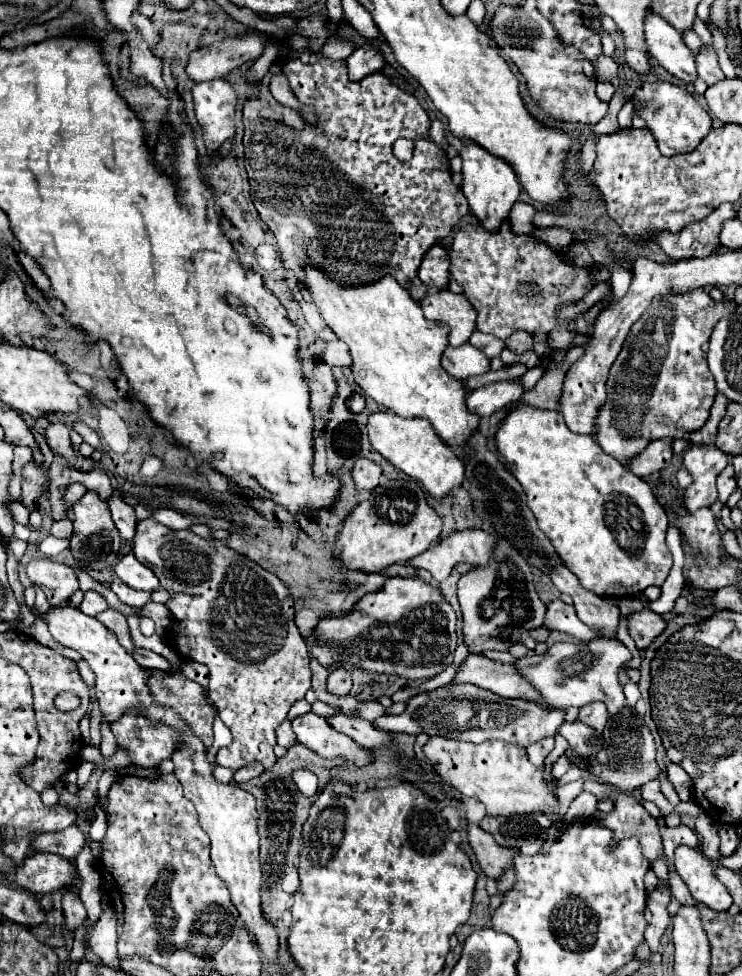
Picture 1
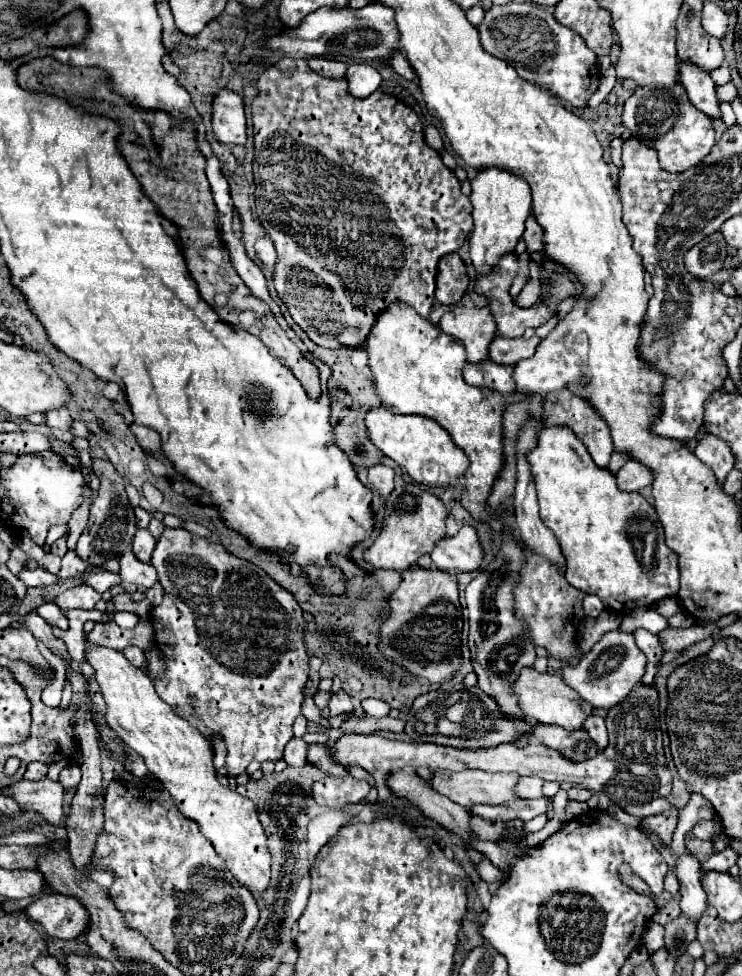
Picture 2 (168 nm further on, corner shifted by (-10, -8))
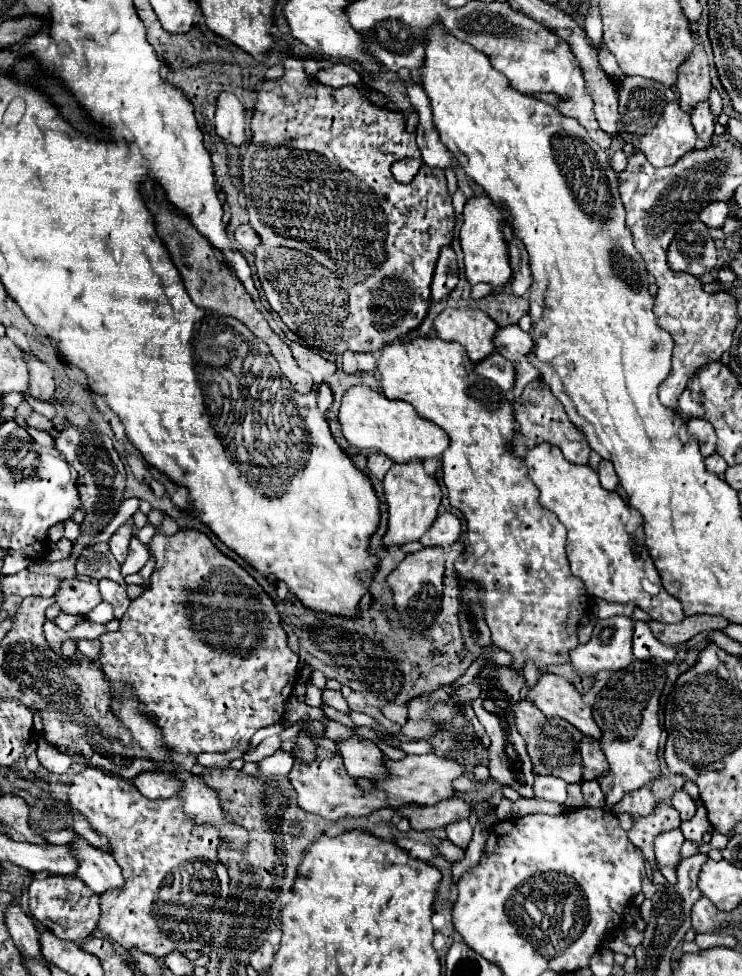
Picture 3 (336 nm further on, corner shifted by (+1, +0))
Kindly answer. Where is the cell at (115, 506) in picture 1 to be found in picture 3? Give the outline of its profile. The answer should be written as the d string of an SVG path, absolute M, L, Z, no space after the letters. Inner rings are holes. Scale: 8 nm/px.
M132 538L132 544L130 544L130 552L122 564L122 576L128 576L128 574L136 574L150 558L150 552L148 548L138 540L138 538Z

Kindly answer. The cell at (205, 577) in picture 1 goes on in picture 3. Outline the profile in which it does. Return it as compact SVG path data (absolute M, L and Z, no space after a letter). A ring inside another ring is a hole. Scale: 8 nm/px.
M180 530L174 536L162 536L156 534L150 544L150 552L156 558L156 570L150 578L150 588L144 590L126 610L126 614L120 620L120 630L114 634L100 636L100 664L102 672L112 684L112 692L116 696L130 690L134 698L144 706L144 716L148 716L162 732L164 732L164 746L172 748L174 752L182 754L202 754L202 752L224 752L230 748L240 748L242 752L248 750L250 738L256 730L264 726L272 726L282 720L284 704L290 698L294 684L298 680L298 654L294 654L286 644L286 632L280 626L280 614L276 612L276 604L270 600L270 596L260 588L260 584L234 560L226 558L218 552L218 548L210 542L210 538L198 530Z

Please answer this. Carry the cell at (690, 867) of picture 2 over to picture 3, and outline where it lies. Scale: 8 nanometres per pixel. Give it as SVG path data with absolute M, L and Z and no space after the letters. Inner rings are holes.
M680 828L676 830L668 830L662 832L660 836L656 836L654 840L654 854L658 864L668 864L668 866L678 866L680 864L680 848L684 844L684 836L680 832Z

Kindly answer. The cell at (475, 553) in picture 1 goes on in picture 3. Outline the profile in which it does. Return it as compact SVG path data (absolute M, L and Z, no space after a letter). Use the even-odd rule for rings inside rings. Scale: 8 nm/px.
M440 512L434 524L430 526L430 532L420 538L422 546L450 546L460 536L460 520L450 512Z

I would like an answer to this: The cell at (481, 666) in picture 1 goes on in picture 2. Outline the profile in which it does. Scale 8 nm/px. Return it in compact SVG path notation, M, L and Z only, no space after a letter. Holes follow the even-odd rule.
M523 668L519 672L519 678L513 684L513 692L519 698L519 706L525 712L525 716L531 722L541 722L541 724L557 724L567 730L575 730L583 726L583 720L593 712L591 704L575 696L567 684L563 684L561 676L549 674L549 672L537 672L535 668Z

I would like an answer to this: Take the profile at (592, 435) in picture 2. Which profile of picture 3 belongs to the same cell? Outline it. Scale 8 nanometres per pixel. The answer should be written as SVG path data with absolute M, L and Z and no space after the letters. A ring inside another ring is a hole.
M534 380L530 384L526 384L524 392L514 400L514 410L516 410L516 422L520 424L520 432L534 440L536 444L548 442L554 444L562 450L564 458L572 464L586 464L588 456L590 456L590 448L588 444L584 444L584 436L580 436L580 432L576 432L576 428L572 428L572 424L568 424L568 416L564 416L564 408L560 408L560 402L552 396L550 388L542 382L542 380Z

